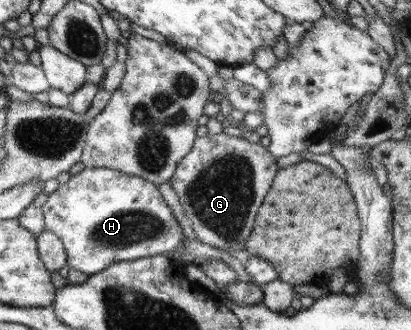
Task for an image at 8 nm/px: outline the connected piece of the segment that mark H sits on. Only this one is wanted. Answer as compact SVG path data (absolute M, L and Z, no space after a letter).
M84 168L71 175L66 183L50 194L41 207L45 230L54 233L64 245L68 266L87 276L102 272L116 262L133 261L143 257L170 257L182 245L185 236L172 209L158 191L158 186L146 178L120 173L115 169Z

